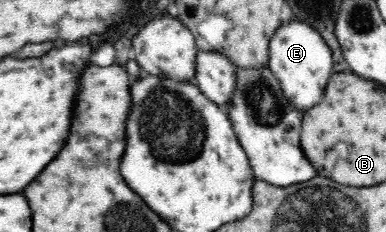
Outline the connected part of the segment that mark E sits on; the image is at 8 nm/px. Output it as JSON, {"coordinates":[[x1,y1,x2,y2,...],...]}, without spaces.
{"coordinates":[[289,23,273,33,269,41,269,66,277,82,281,84,281,92,294,109,303,114,307,109,321,103,325,95,325,87,329,84,333,57,327,43,321,39,317,31,313,31,305,23]]}

